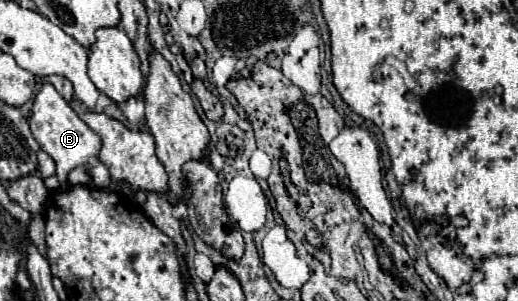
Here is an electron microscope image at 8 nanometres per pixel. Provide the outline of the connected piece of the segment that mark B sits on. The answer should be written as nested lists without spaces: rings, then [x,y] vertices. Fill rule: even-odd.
[[[43,82],[43,90],[33,100],[29,128],[35,136],[35,140],[41,144],[41,148],[55,160],[59,182],[65,182],[69,172],[79,166],[87,168],[87,172],[91,174],[91,180],[97,186],[105,186],[109,182],[109,170],[99,158],[101,138],[69,108],[65,98],[49,82]]]

